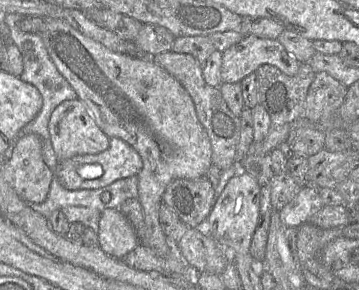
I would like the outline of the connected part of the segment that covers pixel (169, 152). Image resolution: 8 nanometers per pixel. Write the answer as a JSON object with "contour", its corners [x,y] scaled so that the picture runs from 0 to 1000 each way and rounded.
{"contour":[[[125,62],[109,114],[167,255],[198,293],[256,397],[267,428],[304,472],[326,472],[368,503],[393,538],[398,572],[384,614],[384,690],[398,721],[407,797],[404,848],[437,879],[496,883],[443,762],[443,728],[462,645],[487,617],[574,610],[591,569],[591,507],[571,441],[557,424],[538,345],[510,297],[468,245],[404,190],[357,190],[309,176],[279,145],[237,124],[175,66]]]}

